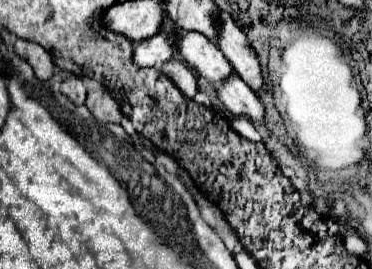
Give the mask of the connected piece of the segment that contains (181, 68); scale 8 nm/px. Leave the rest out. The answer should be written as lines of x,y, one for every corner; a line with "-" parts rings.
167,61
161,67
163,75
167,75
171,81
175,81
175,87
189,99
193,99
193,95
197,93
197,79
193,75
193,71
183,63
183,61

